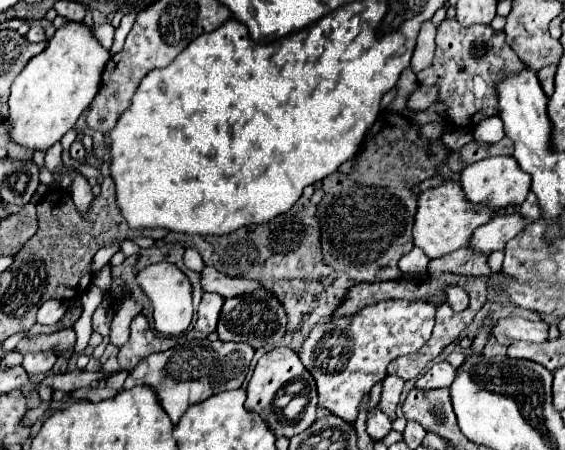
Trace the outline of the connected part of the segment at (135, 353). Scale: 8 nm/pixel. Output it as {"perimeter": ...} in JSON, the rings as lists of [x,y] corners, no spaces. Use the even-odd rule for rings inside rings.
{"perimeter":[[[137,315],[131,323],[129,341],[119,349],[119,367],[123,371],[131,371],[147,355],[157,353],[157,351],[165,351],[165,349],[173,347],[175,343],[177,341],[171,337],[155,337],[151,333],[147,317]]]}

